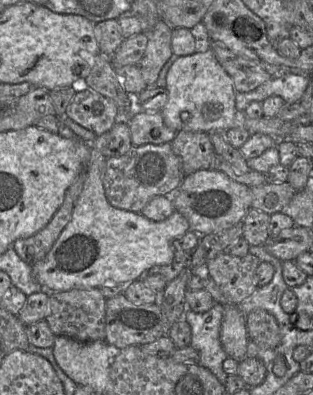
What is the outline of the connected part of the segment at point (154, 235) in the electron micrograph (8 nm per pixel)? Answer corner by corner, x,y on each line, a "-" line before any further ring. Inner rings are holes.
109,132
97,136
91,143
91,158
84,167
85,181
71,216
51,250
40,261
32,265
35,279
44,292
63,292
72,289
100,288
105,285
130,283
143,277
143,273
155,265
171,264
175,257
172,243
184,236
190,226
187,219
175,210
166,220
155,222
141,213
129,212
113,207
105,196
103,175
107,158
102,151
109,141

